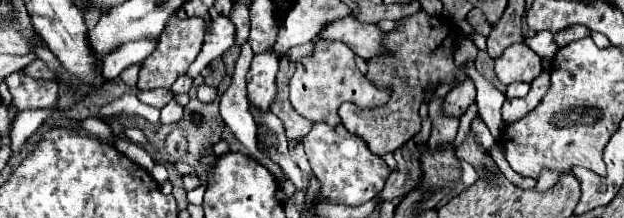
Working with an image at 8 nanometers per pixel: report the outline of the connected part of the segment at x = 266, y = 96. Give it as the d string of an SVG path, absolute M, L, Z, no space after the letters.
M265 50L253 56L251 68L247 72L247 92L249 102L261 112L269 112L269 106L277 96L277 82L275 82L277 70L279 70L279 58L275 56L273 50Z

